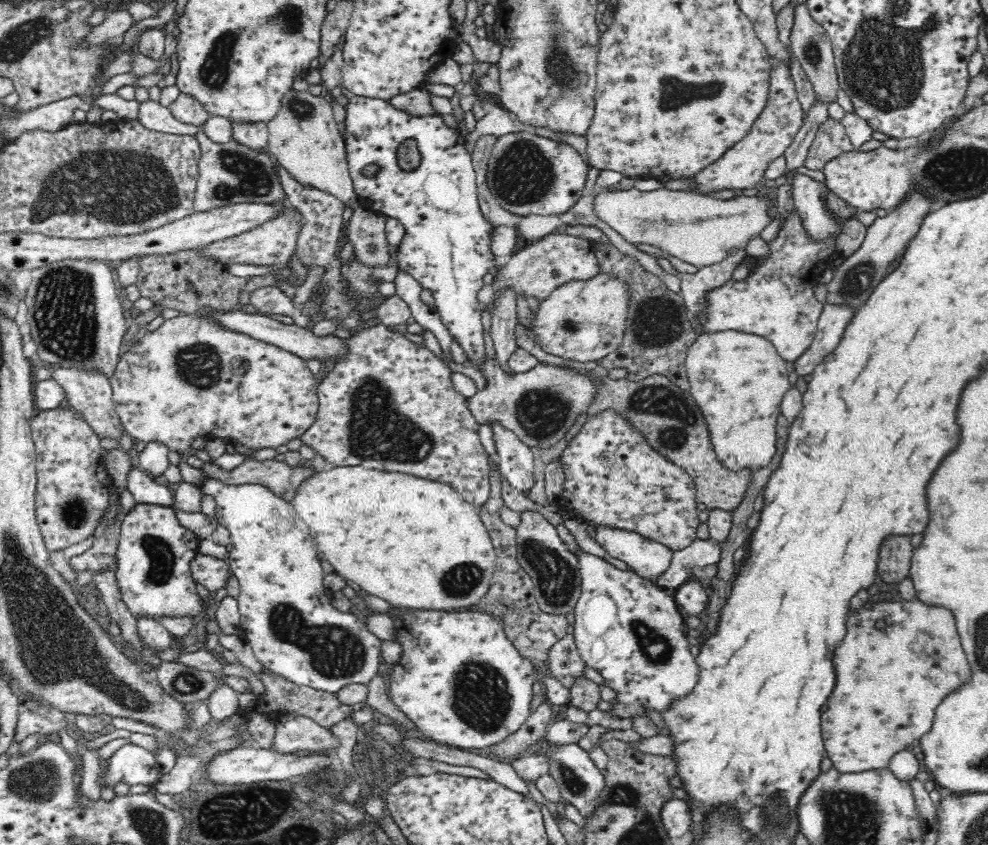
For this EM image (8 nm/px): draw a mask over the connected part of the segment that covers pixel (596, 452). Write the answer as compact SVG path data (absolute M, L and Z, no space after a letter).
M604 410L598 416L590 414L590 420L586 420L586 426L582 426L582 430L570 440L560 460L566 479L562 495L554 503L559 506L559 511L575 514L588 523L638 531L669 546L673 551L682 550L697 539L696 529L700 521L691 478L682 468L651 450L633 426L611 410Z

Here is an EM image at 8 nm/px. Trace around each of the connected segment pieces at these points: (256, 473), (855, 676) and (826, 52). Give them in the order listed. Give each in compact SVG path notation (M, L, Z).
M244 460L232 470L224 470L212 462L206 462L201 468L206 476L225 483L260 483L288 502L294 498L297 487L304 480L317 474L310 463L292 467L285 460Z
M913 598L901 602L890 602L890 600L880 600L870 608L858 608L845 612L845 633L842 640L836 643L832 650L831 661L834 665L835 683L831 695L827 698L826 711L821 712L821 727L824 735L825 752L832 761L832 764L842 773L853 773L870 769L883 769L889 766L891 756L897 752L906 751L906 748L914 742L921 740L922 736L932 730L934 718L937 716L937 708L950 697L950 694L956 693L962 686L972 682L972 668L968 664L968 656L964 652L964 646L960 635L958 634L958 625L956 616L950 608L938 606L938 604L927 603L922 599Z
M798 1L793 4L793 25L790 31L790 48L798 58L807 78L813 86L815 99L828 101L828 104L835 102L835 94L839 89L839 80L837 77L837 68L835 58L833 57L833 46L826 29L814 20L810 13L806 1Z

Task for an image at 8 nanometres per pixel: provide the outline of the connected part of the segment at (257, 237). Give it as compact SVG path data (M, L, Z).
M284 204L281 210L273 217L266 219L262 224L255 226L252 230L228 238L225 241L214 242L213 245L206 246L205 249L198 249L202 255L210 255L224 264L231 263L253 263L262 266L285 265L296 255L298 236L304 224L302 211L298 207Z

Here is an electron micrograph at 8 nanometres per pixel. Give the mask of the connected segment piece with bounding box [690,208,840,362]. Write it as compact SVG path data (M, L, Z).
M794 208L783 218L775 237L767 242L770 254L755 258L754 266L744 280L730 278L705 292L703 310L691 315L692 333L697 336L723 331L756 334L768 340L782 360L796 362L810 349L817 333L824 304L814 297L814 288L820 284L822 271L840 257L836 248L837 236L814 237L804 226L798 209Z

